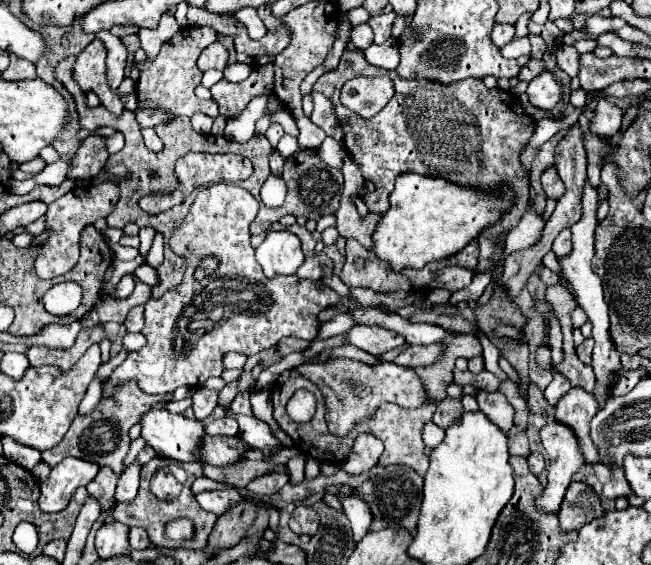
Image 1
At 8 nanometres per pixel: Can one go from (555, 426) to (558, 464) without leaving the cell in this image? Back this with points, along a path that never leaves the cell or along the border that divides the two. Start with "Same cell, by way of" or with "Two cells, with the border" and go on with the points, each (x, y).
Same cell, by way of (563, 443), (559, 463)

